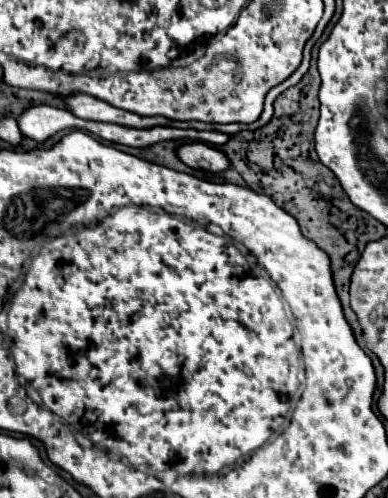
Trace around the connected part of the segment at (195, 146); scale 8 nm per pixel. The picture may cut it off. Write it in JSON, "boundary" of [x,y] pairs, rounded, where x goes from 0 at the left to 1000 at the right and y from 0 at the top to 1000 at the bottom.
{"boundary":[[[477,287],[456,295],[451,307],[492,339],[523,339],[523,343],[559,347],[590,335],[590,319],[580,315],[580,307],[528,287]]]}

